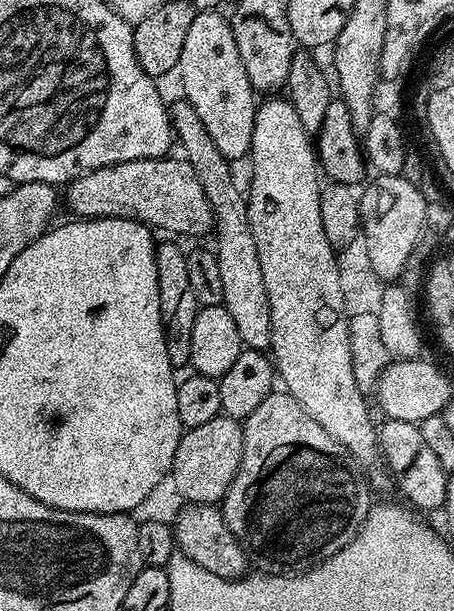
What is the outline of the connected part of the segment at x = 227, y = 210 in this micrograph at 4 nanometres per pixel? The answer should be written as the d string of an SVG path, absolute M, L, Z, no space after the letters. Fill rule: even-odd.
M184 100L178 102L170 101L167 109L169 111L169 121L173 123L173 132L176 145L181 145L180 153L185 161L195 168L195 176L199 176L199 184L203 184L203 192L207 192L207 200L211 204L213 212L213 230L217 234L217 246L215 253L219 260L219 281L223 284L223 300L221 305L231 312L231 320L235 320L235 328L239 328L242 347L251 350L268 351L271 347L271 308L267 300L267 287L263 284L263 268L259 268L259 248L255 248L255 236L251 236L251 220L247 216L249 207L246 195L239 187L233 183L233 170L230 159L215 148L215 140L211 140L211 135L207 133L207 128L203 120L199 120L199 112L191 108L191 104Z

